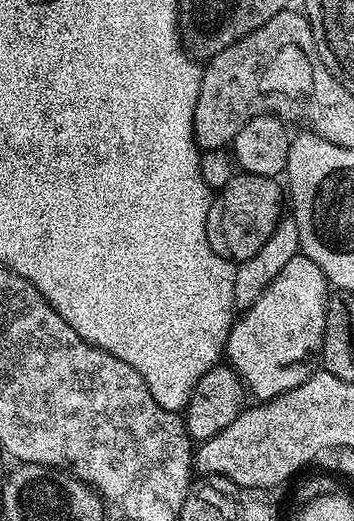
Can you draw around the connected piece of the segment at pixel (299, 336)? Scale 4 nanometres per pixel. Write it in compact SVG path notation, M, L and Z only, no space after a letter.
M300 255L285 263L281 275L277 275L277 279L273 279L273 283L265 287L257 303L242 310L241 316L232 324L225 346L225 357L230 368L238 373L239 380L249 390L250 396L251 393L255 396L256 402L272 401L274 397L285 395L305 383L307 377L311 376L311 360L320 356L323 347L328 300L329 282L321 267L317 267L313 259Z

